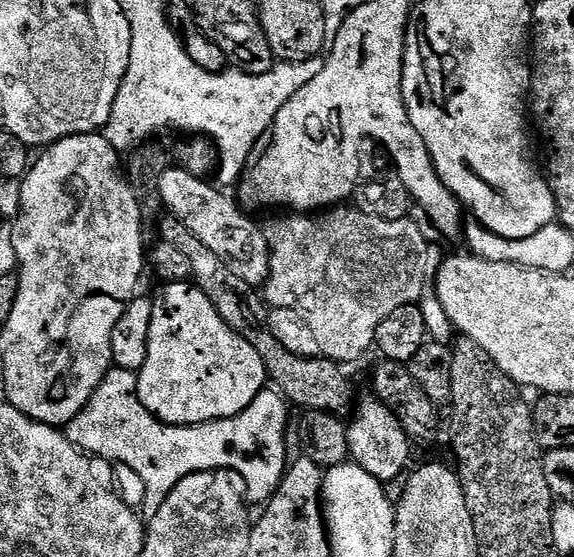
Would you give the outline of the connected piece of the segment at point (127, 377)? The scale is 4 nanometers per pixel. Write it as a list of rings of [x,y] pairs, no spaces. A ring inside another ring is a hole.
[[[110,367],[103,382],[95,390],[95,394],[87,402],[87,406],[67,426],[69,441],[75,448],[93,458],[106,462],[114,460],[117,464],[126,464],[139,479],[145,483],[145,496],[149,499],[150,509],[155,510],[169,496],[179,481],[196,472],[216,472],[228,470],[234,474],[245,475],[243,488],[248,499],[268,502],[281,484],[287,471],[285,460],[285,427],[289,424],[290,405],[284,396],[276,390],[263,390],[238,416],[226,420],[212,420],[206,424],[182,426],[179,424],[163,424],[152,416],[141,404],[137,396],[137,377],[126,368]]]

